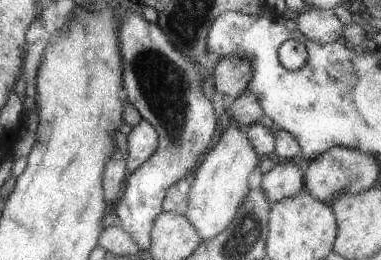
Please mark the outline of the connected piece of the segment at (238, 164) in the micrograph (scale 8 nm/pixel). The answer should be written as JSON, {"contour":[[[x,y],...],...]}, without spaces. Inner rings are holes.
{"contour":[[[225,111],[220,116],[219,124],[222,131],[214,146],[208,149],[204,160],[194,169],[194,182],[188,193],[188,207],[184,218],[194,226],[194,232],[202,238],[202,243],[221,236],[234,220],[242,200],[250,190],[248,176],[258,168],[262,159],[256,154],[248,135],[236,121]]]}

